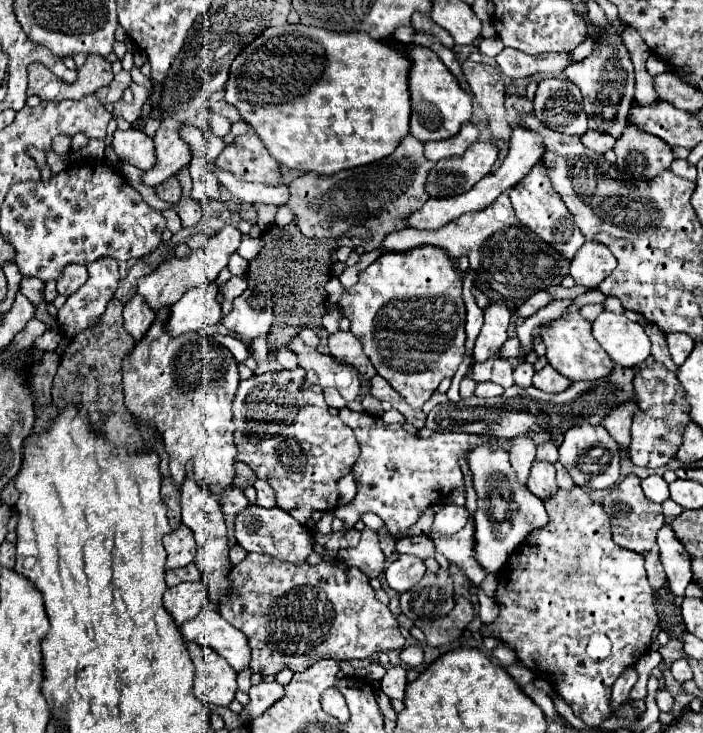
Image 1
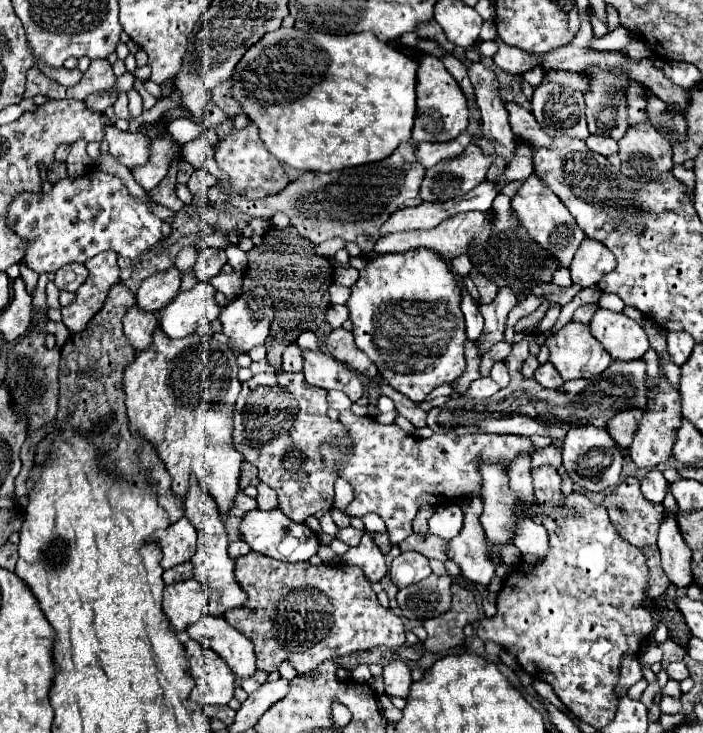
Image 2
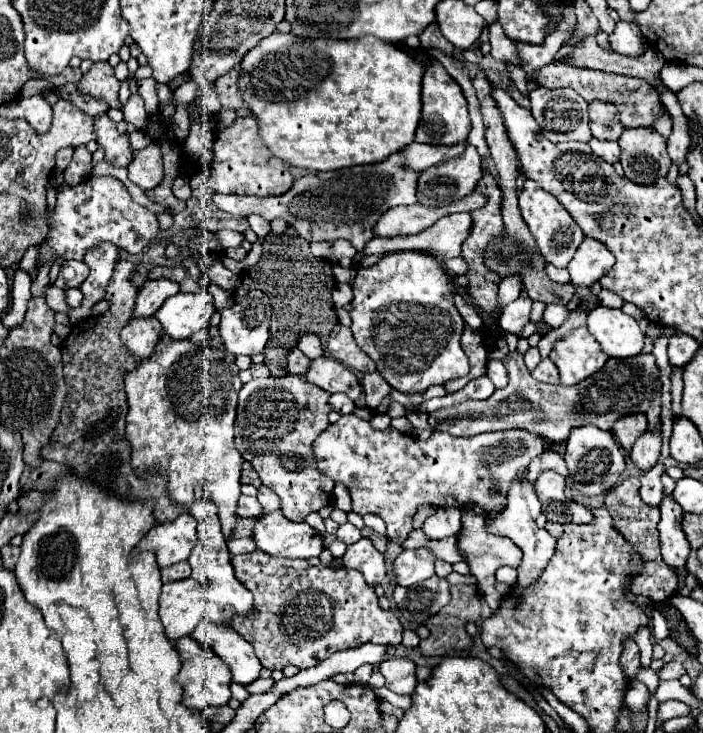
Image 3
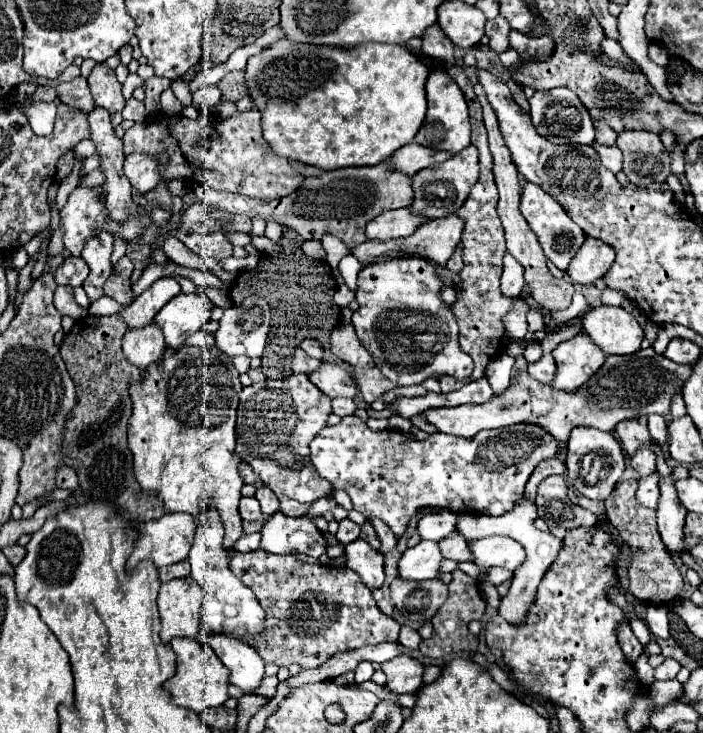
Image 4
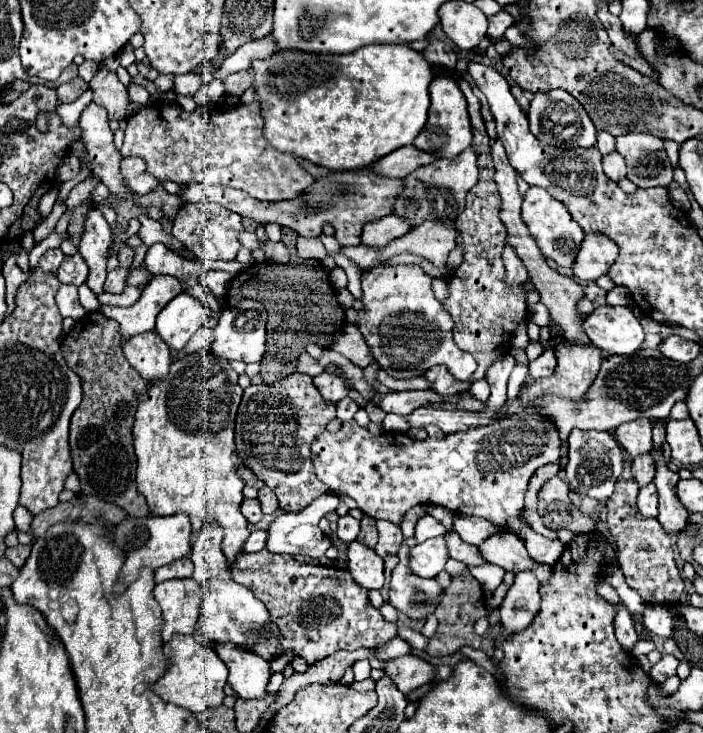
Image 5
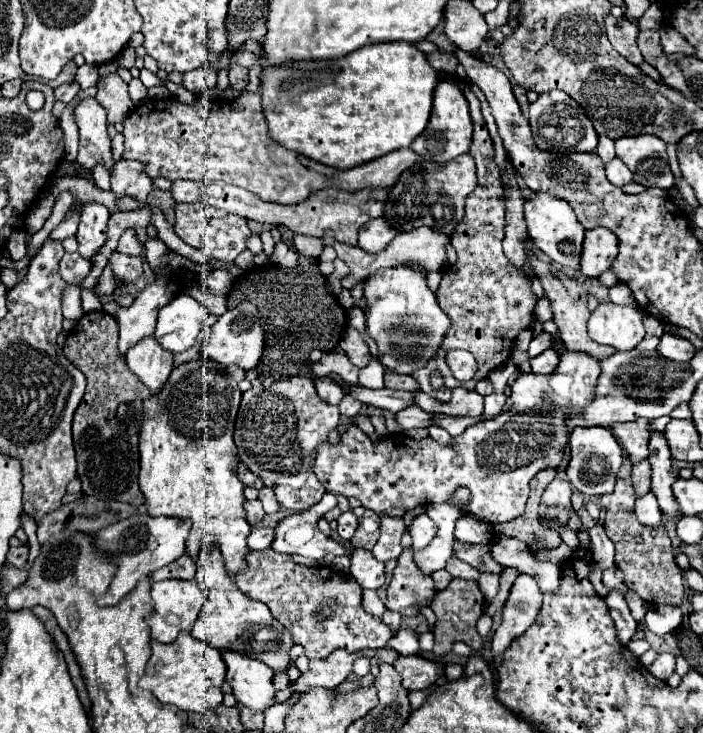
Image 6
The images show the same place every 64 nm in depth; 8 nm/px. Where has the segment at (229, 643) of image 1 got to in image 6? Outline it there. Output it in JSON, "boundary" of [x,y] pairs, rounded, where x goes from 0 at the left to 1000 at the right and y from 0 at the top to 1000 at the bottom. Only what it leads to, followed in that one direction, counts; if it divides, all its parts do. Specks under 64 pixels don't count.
{"boundary":[[[316,889],[316,898],[321,903],[321,930],[330,936],[330,947],[336,950],[336,955],[341,960],[347,960],[350,966],[361,969],[361,971],[376,971],[381,969],[387,960],[390,960],[390,933],[387,933],[387,925],[390,925],[390,917],[370,900],[364,898],[353,898],[353,895],[344,895],[339,889]]]}

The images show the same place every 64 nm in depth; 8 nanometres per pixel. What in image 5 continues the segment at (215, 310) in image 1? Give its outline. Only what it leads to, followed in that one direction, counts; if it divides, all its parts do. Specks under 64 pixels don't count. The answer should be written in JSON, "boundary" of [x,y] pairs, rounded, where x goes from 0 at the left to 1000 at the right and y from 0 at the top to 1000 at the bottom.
{"boundary":[[[256,398],[253,407],[242,409],[242,415],[228,423],[222,437],[222,453],[239,469],[242,477],[253,480],[265,475],[270,461],[282,453],[282,447],[293,439],[299,423],[287,409]]]}

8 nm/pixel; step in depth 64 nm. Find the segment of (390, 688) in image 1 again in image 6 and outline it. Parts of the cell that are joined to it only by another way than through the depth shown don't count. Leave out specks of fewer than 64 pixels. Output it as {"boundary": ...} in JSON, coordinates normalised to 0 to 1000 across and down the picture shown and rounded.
{"boundary":[[[569,895],[560,903],[563,917],[572,925],[572,936],[578,941],[606,941],[615,933],[620,933],[620,928],[626,928],[632,922],[632,906],[629,903],[617,903],[617,900],[606,900],[600,895]]]}

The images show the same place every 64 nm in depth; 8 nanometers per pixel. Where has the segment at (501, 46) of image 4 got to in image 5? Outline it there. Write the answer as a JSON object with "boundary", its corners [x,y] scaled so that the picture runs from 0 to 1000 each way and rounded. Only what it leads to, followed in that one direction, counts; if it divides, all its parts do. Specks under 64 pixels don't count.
{"boundary":[[[711,14],[703,22],[694,22],[694,49],[700,52],[700,57],[714,52],[720,38],[728,33],[731,33],[731,25],[725,25],[725,19],[720,19],[720,14]]]}

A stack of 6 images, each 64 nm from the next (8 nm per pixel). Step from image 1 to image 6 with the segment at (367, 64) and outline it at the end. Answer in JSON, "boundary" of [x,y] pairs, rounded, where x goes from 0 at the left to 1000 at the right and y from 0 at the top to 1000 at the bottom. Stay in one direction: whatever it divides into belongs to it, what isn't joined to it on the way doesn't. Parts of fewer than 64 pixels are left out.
{"boundary":[[[549,57],[478,82],[376,93],[370,126],[384,188],[450,221],[492,232],[580,202],[609,169],[623,112],[623,98],[589,60]]]}

